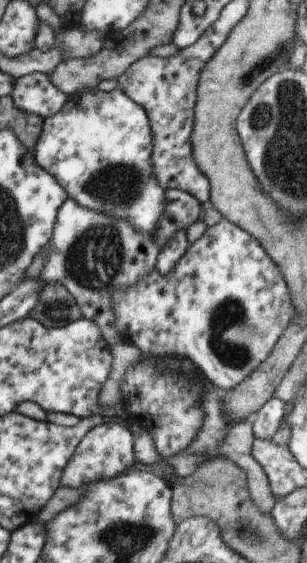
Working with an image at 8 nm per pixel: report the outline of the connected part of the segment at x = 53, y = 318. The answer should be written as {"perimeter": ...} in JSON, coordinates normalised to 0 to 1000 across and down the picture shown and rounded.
{"perimeter":[[[189,503],[134,508],[114,542],[88,563],[147,583],[199,583],[261,565],[264,554],[238,529]]]}

